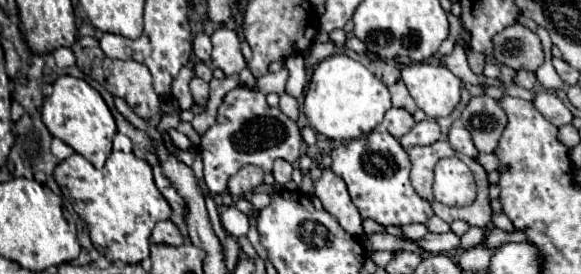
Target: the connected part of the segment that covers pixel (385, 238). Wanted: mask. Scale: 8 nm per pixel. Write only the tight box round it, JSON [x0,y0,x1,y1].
[366,233,424,253]

